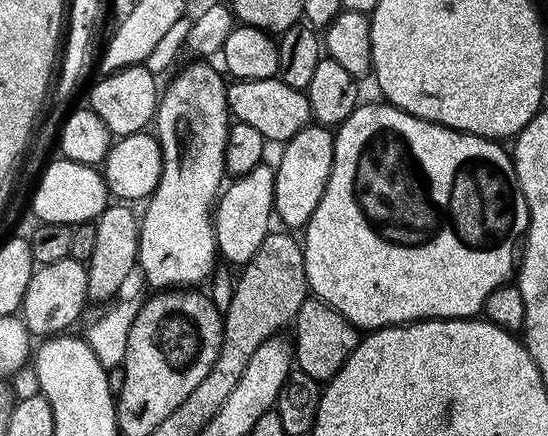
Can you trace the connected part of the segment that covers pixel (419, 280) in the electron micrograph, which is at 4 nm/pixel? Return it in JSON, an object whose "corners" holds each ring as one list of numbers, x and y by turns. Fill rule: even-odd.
{"corners":[[360,103,358,108,338,125,334,133,335,149,329,182,323,191,317,210,305,225,307,237,302,237,303,261,308,289,318,299,338,310,350,324,359,330,393,328,401,324,414,324,420,320,461,320,475,318,483,311,485,298,497,290,497,286,512,279,517,264,517,249,524,239,529,222,529,210,525,194,519,189,514,159,503,149,502,143,486,140,484,136,471,136,467,132,456,132,444,124,434,124,402,112,393,104]]}

